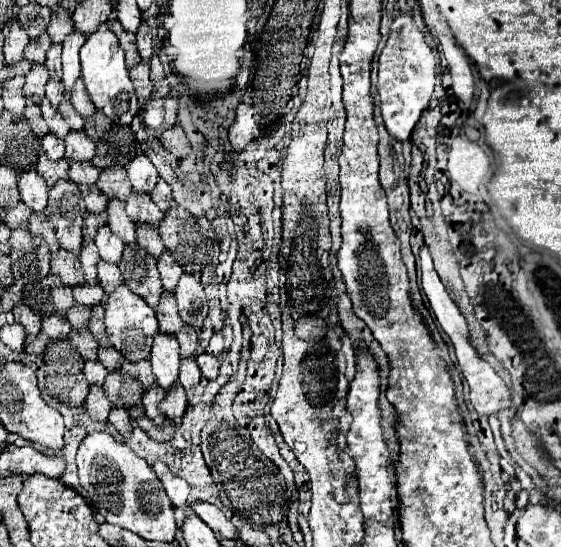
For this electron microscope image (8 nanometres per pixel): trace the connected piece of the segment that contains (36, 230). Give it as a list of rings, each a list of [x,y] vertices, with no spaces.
[[[36,212],[30,216],[30,232],[34,238],[42,238],[48,244],[50,254],[56,254],[60,250],[58,240],[54,236],[54,228],[46,220],[46,212]]]

